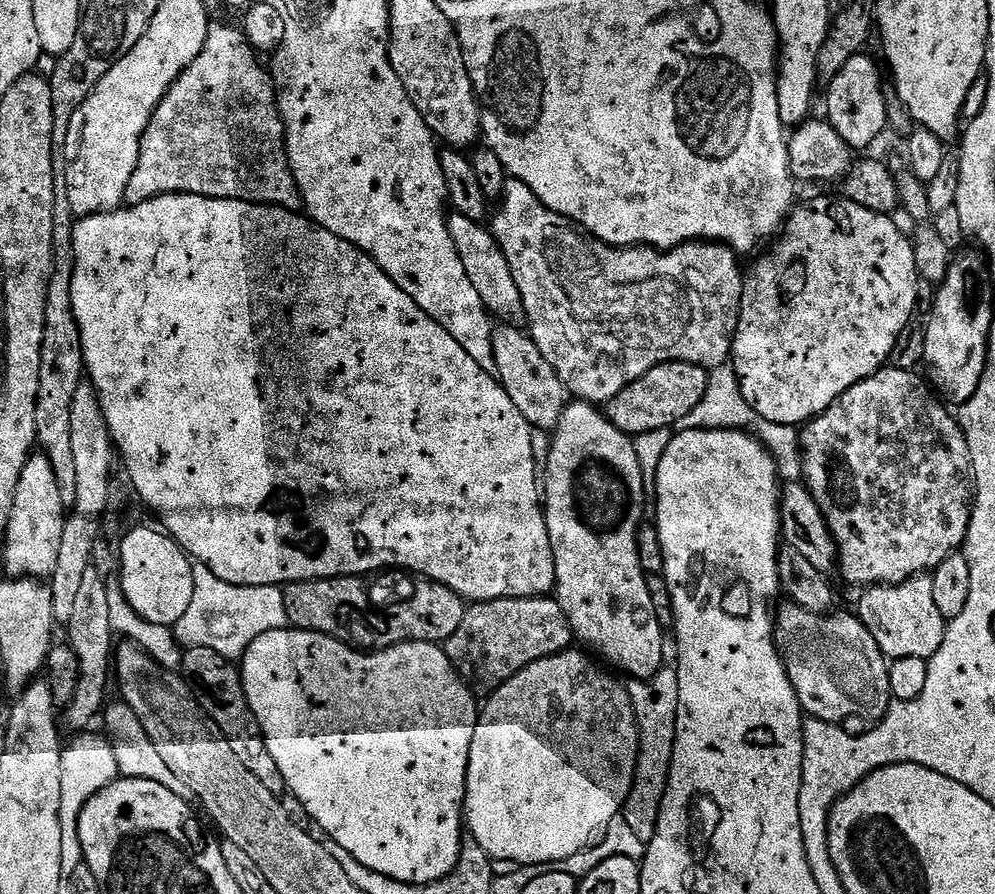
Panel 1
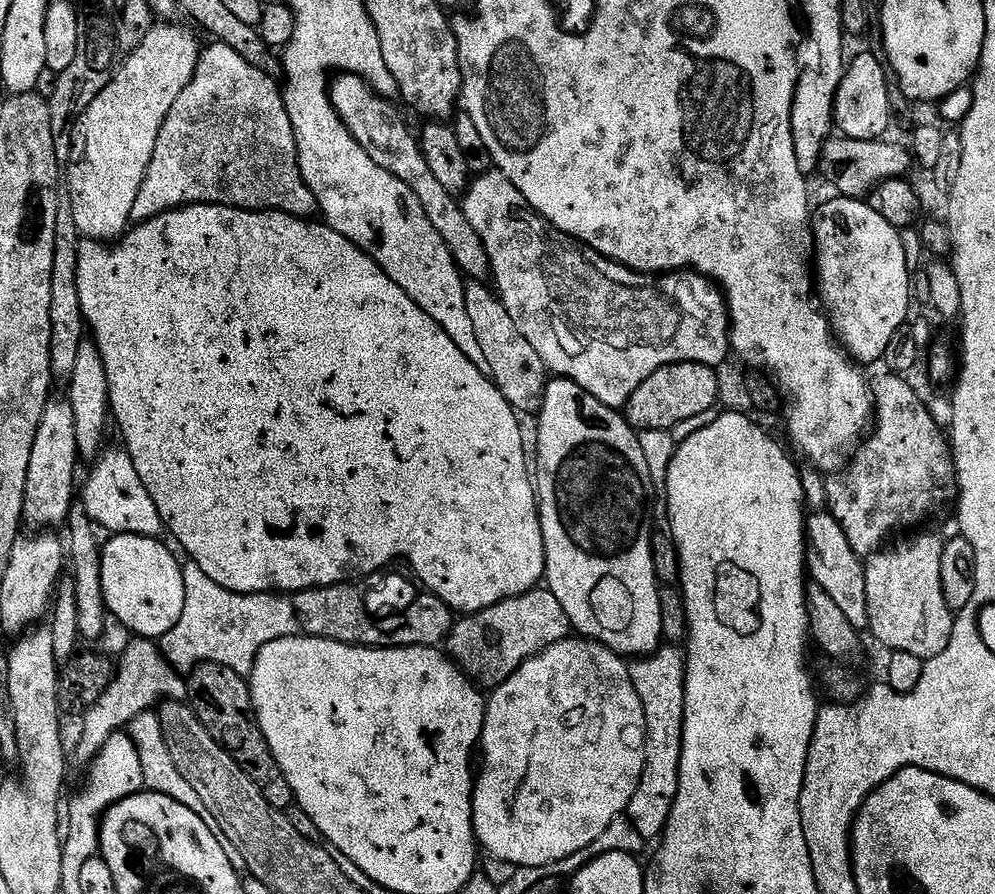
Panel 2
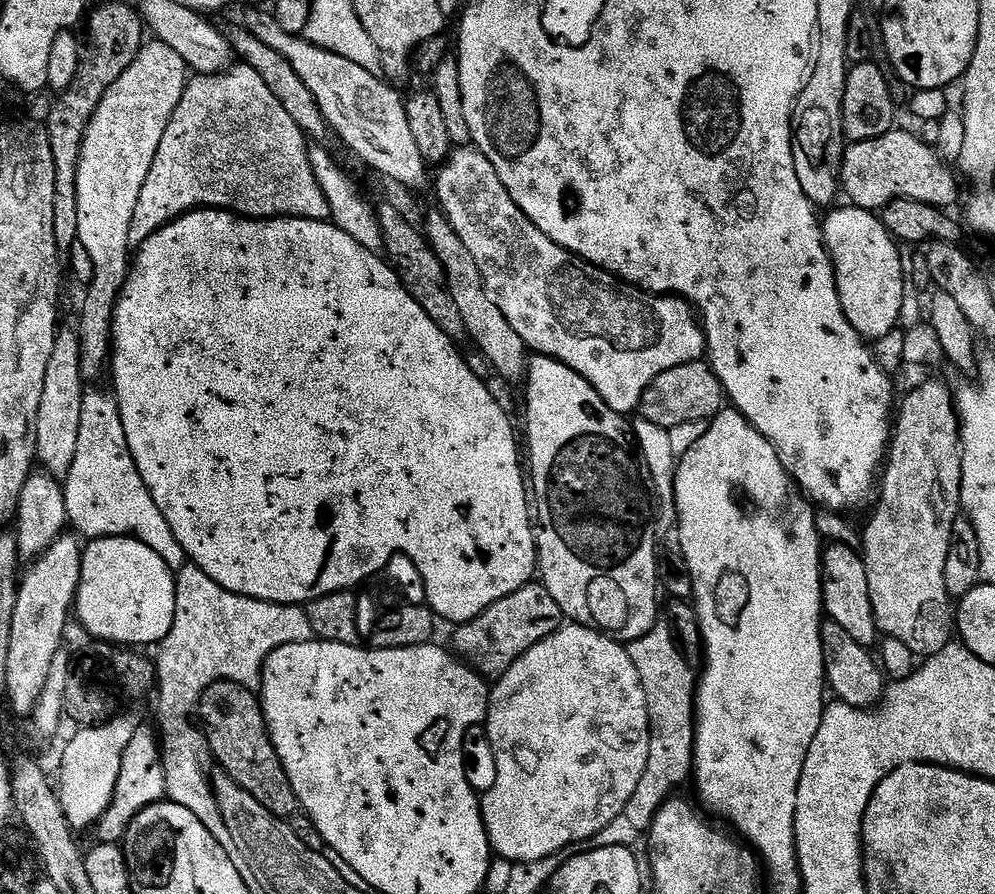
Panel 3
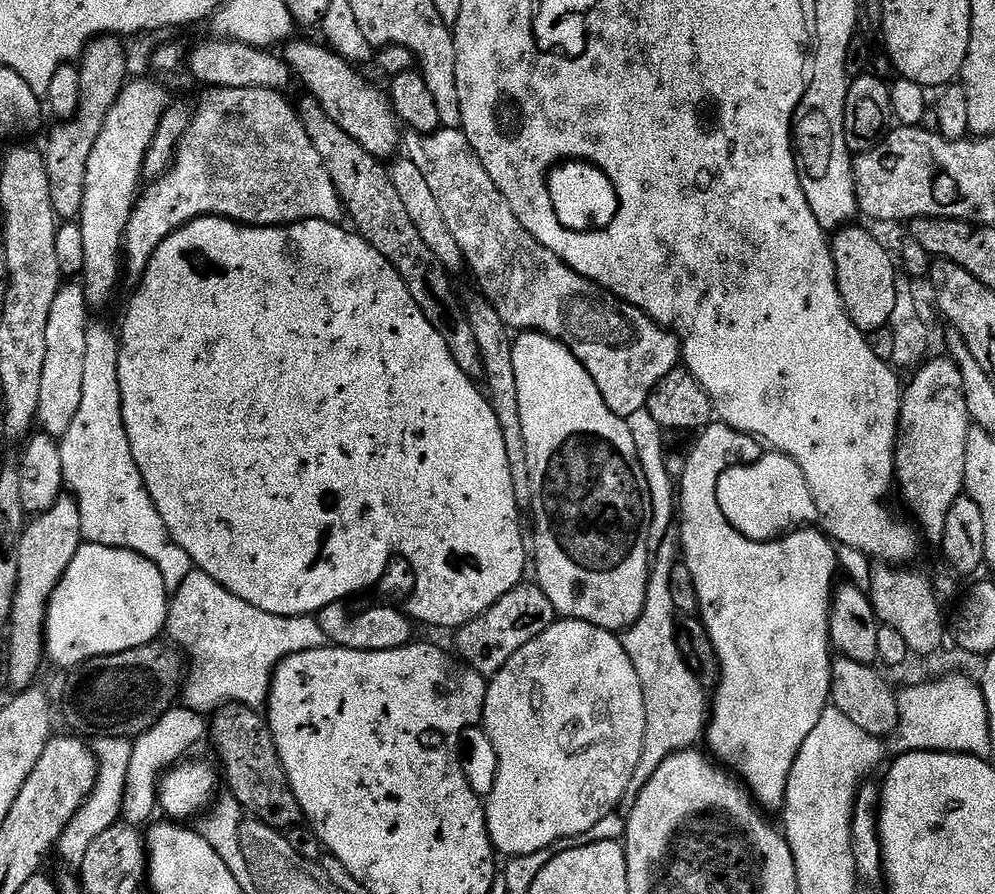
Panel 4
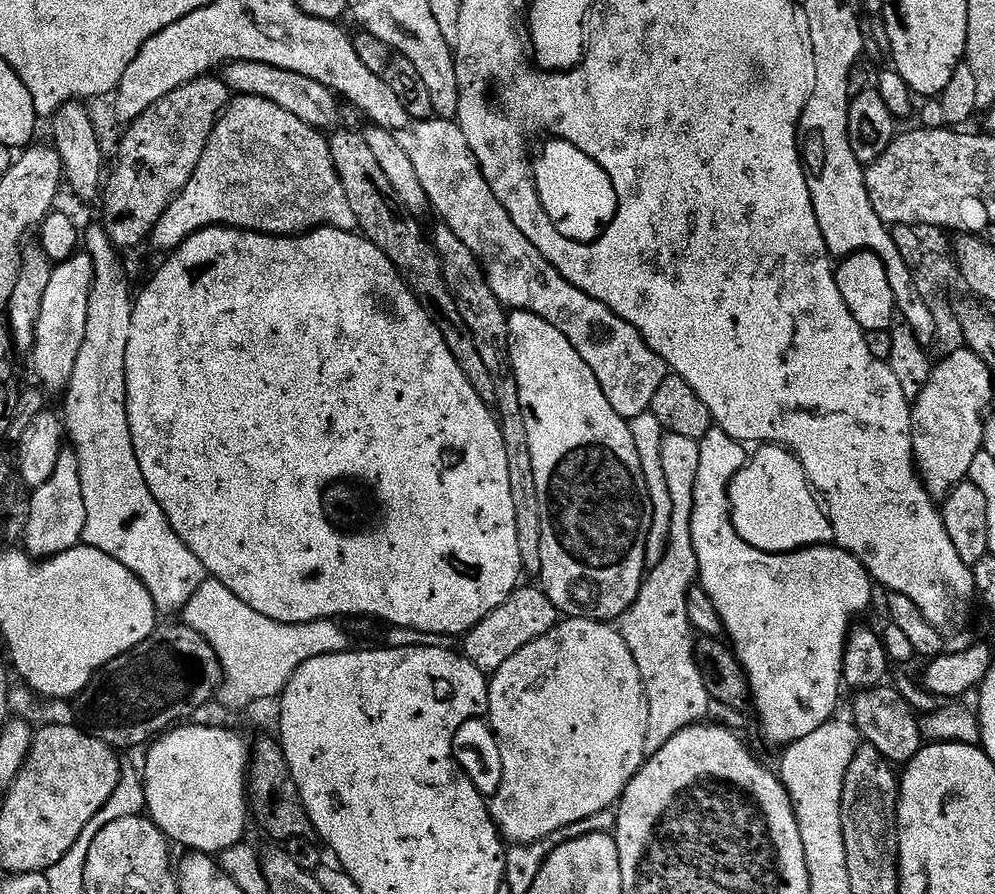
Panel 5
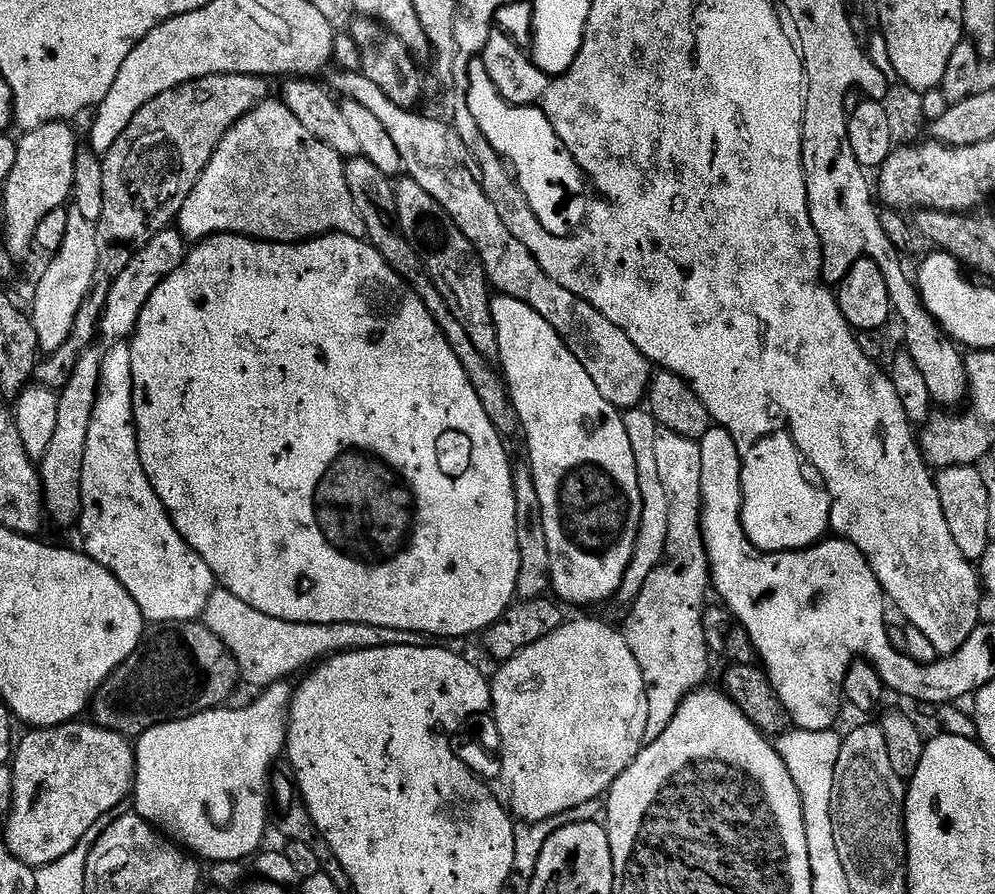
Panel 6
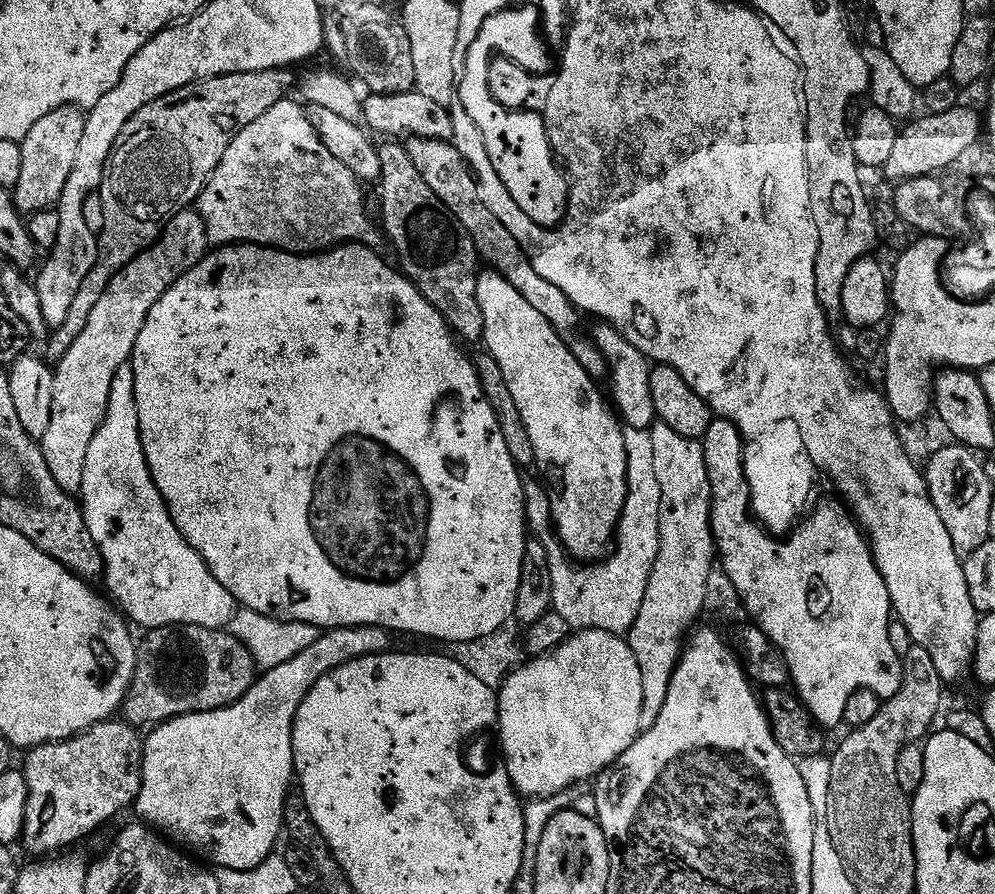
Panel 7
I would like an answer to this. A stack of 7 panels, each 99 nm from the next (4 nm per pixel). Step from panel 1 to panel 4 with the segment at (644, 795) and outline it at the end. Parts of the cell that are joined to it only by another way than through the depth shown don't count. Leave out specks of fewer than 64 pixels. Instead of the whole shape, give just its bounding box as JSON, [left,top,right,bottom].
[622,543,710,792]

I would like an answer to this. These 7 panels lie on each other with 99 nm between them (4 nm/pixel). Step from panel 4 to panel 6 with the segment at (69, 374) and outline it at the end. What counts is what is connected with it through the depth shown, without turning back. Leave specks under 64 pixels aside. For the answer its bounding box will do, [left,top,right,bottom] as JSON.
[30,210,98,354]

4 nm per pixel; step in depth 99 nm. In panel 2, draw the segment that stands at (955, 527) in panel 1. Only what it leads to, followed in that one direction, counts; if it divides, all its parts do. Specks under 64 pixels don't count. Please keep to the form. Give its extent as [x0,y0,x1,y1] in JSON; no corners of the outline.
[827,374,958,558]

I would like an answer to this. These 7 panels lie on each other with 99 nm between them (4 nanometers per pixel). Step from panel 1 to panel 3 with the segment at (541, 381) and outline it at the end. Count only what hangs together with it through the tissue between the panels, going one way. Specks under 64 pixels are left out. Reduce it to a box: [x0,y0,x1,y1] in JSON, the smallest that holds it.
[422,210,530,381]

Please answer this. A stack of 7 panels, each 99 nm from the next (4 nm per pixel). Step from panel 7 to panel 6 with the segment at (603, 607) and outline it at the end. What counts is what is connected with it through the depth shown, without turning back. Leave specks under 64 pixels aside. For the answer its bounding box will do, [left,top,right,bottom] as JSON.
[620,406,670,606]

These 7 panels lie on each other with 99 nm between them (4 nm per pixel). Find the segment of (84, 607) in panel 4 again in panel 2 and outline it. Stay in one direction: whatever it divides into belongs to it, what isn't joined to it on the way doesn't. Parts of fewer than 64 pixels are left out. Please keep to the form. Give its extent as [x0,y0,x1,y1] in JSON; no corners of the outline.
[100,534,186,642]

